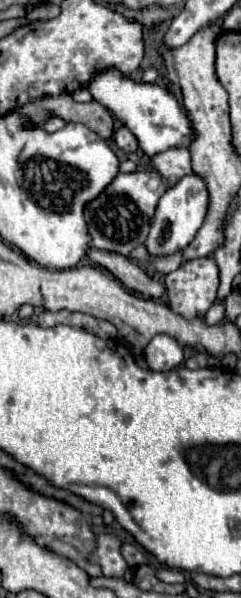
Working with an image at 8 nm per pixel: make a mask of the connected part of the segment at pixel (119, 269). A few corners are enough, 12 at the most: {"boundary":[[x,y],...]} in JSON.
{"boundary":[[87,251],[87,259],[111,271],[127,289],[143,297],[163,295],[153,281],[125,255]]}

